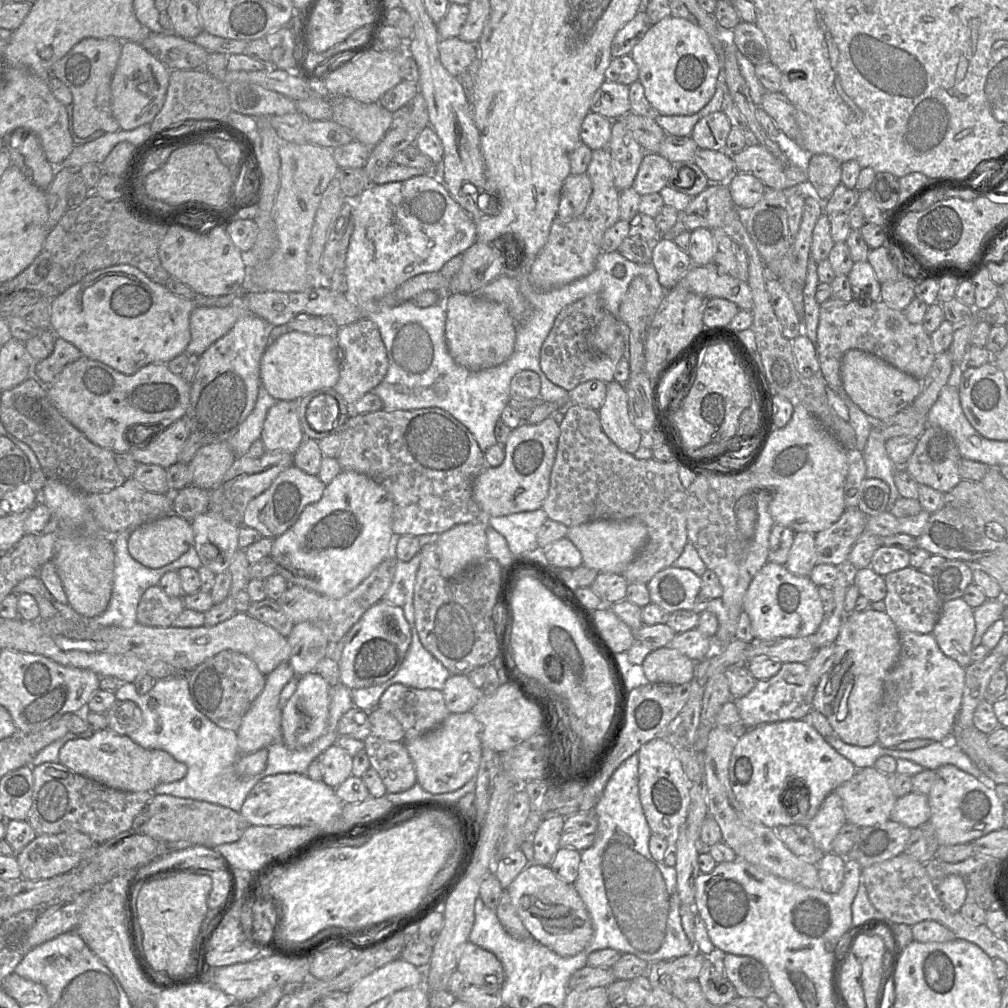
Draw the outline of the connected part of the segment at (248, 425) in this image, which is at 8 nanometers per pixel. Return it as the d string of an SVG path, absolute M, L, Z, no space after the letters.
M261 385L253 411L227 441L236 457L246 455L252 443L261 438L266 415L276 402Z

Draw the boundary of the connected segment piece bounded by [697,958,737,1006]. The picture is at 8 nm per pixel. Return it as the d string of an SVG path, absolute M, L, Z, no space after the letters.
M706 958L697 978L707 1000L715 1006L723 1006L737 997L727 977L720 975L711 961Z

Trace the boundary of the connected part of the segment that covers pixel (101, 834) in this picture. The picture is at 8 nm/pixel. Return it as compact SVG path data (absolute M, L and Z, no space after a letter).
M59 762L32 768L34 785L27 822L37 836L80 832L101 844L132 828L136 816L153 798L153 791L125 792L72 772Z

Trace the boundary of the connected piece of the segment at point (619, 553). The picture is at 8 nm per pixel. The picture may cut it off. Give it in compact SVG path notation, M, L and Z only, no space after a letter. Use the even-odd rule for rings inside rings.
M638 519L595 520L568 527L566 537L578 548L583 565L598 573L622 574L647 541L647 529Z

